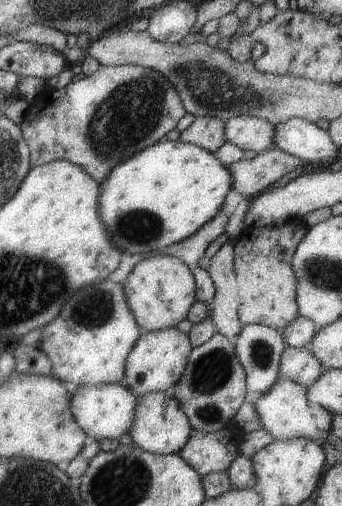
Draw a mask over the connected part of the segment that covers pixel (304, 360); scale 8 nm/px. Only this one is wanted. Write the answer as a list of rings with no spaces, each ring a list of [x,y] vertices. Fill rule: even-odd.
[[[287,345],[280,358],[280,376],[301,384],[311,386],[323,372],[322,364],[312,355],[308,347]]]

